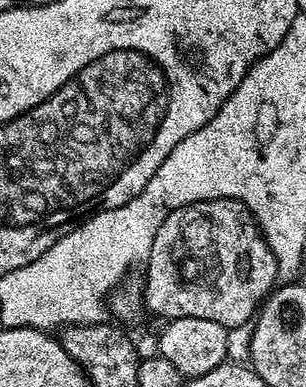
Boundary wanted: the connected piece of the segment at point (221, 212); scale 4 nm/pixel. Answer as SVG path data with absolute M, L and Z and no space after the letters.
M200 199L198 203L189 203L166 214L163 225L159 225L159 233L153 235L153 244L149 250L145 275L143 274L143 294L146 308L157 315L162 315L162 320L182 319L183 317L203 317L203 321L219 321L224 327L246 326L256 316L260 306L265 302L265 296L274 290L277 278L277 262L267 245L267 241L261 236L261 229L253 219L252 213L239 201L234 199Z

